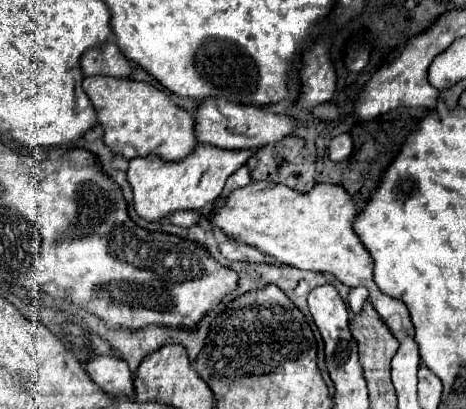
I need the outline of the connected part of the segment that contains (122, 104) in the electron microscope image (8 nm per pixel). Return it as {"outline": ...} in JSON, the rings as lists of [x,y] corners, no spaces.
{"outline":[[[97,75],[85,77],[83,91],[95,109],[97,123],[103,129],[105,145],[125,159],[157,153],[165,161],[177,161],[199,143],[195,139],[193,117],[185,109],[179,109],[163,91],[151,83]]]}

